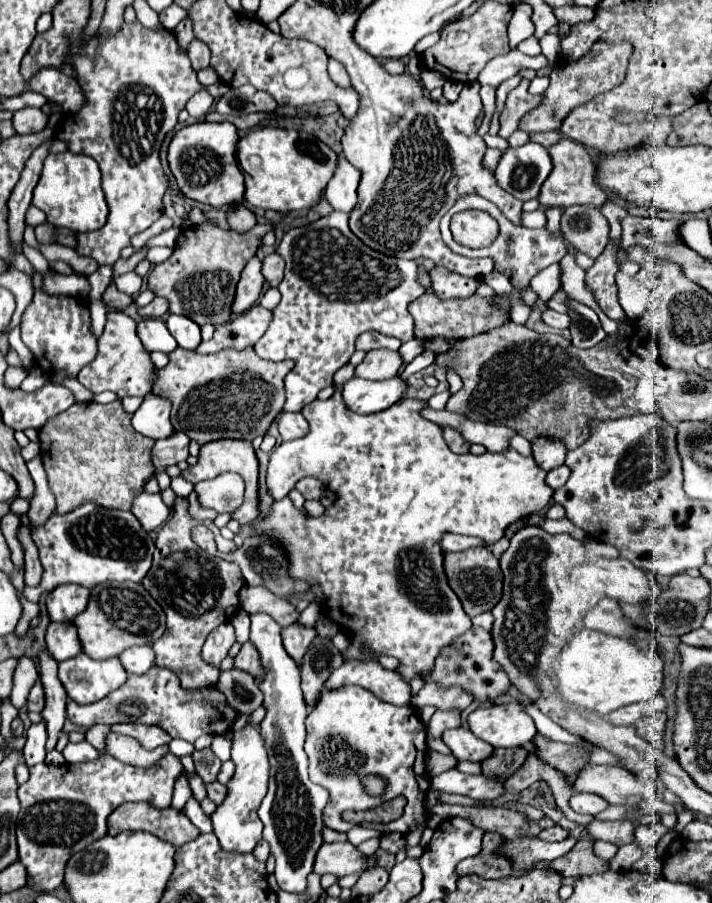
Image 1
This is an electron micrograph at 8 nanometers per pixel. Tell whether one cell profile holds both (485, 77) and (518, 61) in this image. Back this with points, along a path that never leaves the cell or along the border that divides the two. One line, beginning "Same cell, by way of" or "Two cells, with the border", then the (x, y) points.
Same cell, by way of (501, 61)

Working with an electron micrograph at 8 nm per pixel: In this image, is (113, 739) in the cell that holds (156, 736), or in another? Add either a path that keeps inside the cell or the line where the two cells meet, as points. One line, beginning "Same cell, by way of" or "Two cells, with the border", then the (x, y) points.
Two cells, with the border (112, 732), (135, 738), (146, 750), (155, 750), (156, 748), (168, 745)

